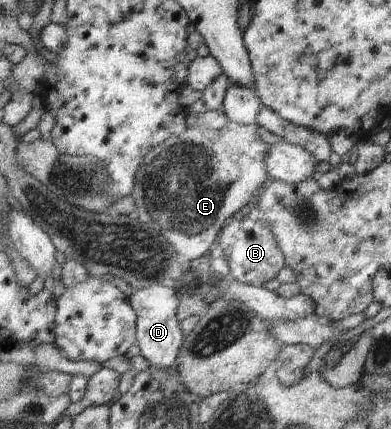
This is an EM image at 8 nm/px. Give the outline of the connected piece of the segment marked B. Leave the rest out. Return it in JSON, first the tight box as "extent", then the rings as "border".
{"extent":[217,216,287,287],"border":[[[244,216],[242,219],[232,221],[222,230],[220,241],[217,244],[223,252],[224,259],[228,261],[231,276],[240,283],[261,287],[266,281],[276,280],[287,265],[286,257],[280,250],[271,227],[263,219],[254,221]]]}

